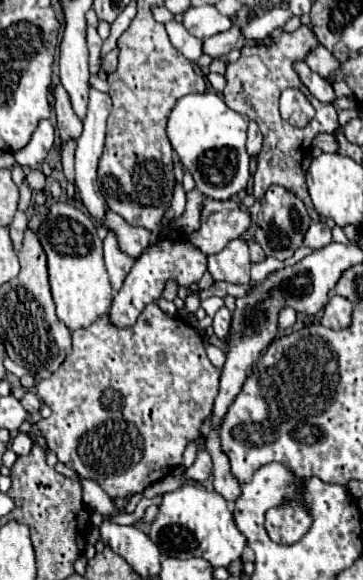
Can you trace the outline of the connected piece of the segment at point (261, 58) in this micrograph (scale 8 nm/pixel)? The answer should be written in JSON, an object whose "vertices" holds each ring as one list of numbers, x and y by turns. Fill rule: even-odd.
{"vertices":[[301,25,293,33,283,31,277,37,267,37,263,43,257,43,253,47,243,47,241,57,235,63,227,65,227,73,225,73,227,85,223,89,225,103,231,109,235,109,237,113,247,115,251,121,255,121,263,133,263,149,257,157,257,171,253,175,255,195,265,193,269,185,283,185,285,189,295,193,307,205,307,211,313,221,317,221,319,215,315,213,315,209,311,205,305,177,301,173,301,161,303,161,303,155,307,155,311,151,311,143,319,133,325,133,325,131,335,133,339,129,337,109,331,103,317,101,307,89,301,89,305,85,301,83,297,71,293,69,293,61,305,61,309,51,313,51,317,45,319,45,319,41,317,41,313,29,309,25],[285,87,301,89,317,111,305,129,293,127,279,115,279,95]]}

